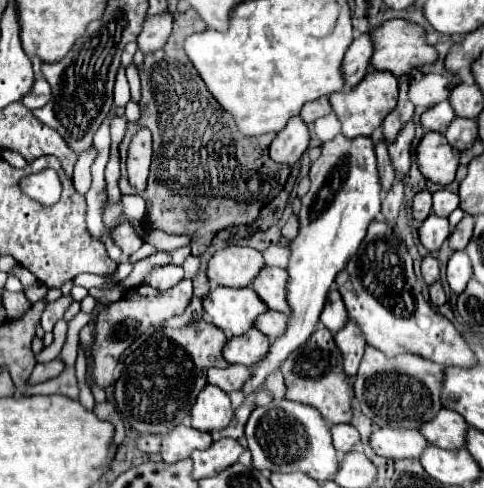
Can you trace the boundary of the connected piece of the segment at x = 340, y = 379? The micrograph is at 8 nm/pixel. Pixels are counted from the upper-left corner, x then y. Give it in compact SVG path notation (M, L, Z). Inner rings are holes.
M317 326L313 338L309 338L299 350L295 350L287 362L281 366L285 386L287 386L287 400L295 400L301 404L311 404L321 412L321 416L329 424L351 422L351 400L353 390L349 388L347 376L343 374L343 362L339 348L333 342L331 332L325 326Z

